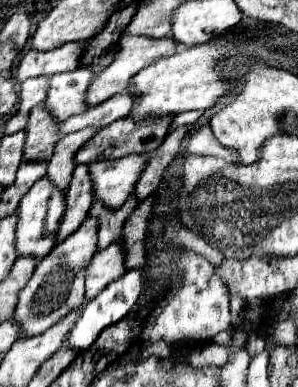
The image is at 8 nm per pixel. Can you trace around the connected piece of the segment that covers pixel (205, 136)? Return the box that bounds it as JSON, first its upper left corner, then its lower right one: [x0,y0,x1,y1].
[186,126,238,162]

